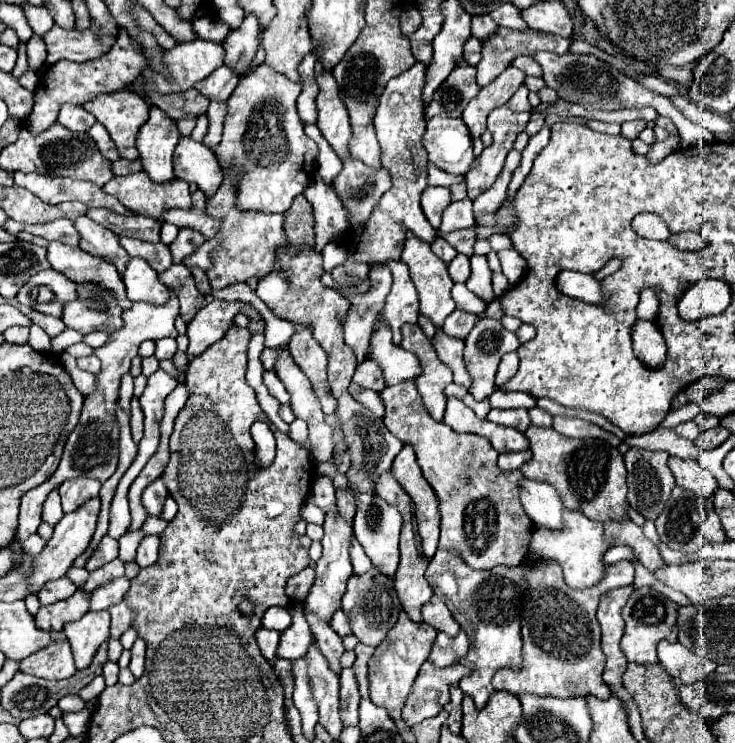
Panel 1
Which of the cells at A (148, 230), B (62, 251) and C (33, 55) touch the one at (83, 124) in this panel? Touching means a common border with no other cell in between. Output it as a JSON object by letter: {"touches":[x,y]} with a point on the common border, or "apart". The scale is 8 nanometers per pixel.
{"A":"apart","B":"apart","C":"apart"}

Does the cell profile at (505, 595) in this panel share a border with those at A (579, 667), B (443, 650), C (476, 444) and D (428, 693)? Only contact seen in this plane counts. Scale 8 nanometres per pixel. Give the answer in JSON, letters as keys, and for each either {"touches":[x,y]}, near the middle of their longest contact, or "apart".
{"A":{"touches":[520,631]},"B":{"touches":[468,646]},"C":{"touches":[476,569]},"D":{"touches":[465,675]}}

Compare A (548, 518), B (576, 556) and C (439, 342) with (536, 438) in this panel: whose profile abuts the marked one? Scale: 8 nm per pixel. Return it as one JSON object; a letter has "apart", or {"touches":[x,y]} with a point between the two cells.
{"A":{"touches":[550,485]},"B":{"touches":[583,514]},"C":"apart"}

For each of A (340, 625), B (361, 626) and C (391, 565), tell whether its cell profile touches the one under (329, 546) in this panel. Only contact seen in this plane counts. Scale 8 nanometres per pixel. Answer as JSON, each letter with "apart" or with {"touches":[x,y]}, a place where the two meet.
{"A":{"touches":[334,614]},"B":{"touches":[345,590]},"C":{"touches":[352,529]}}

